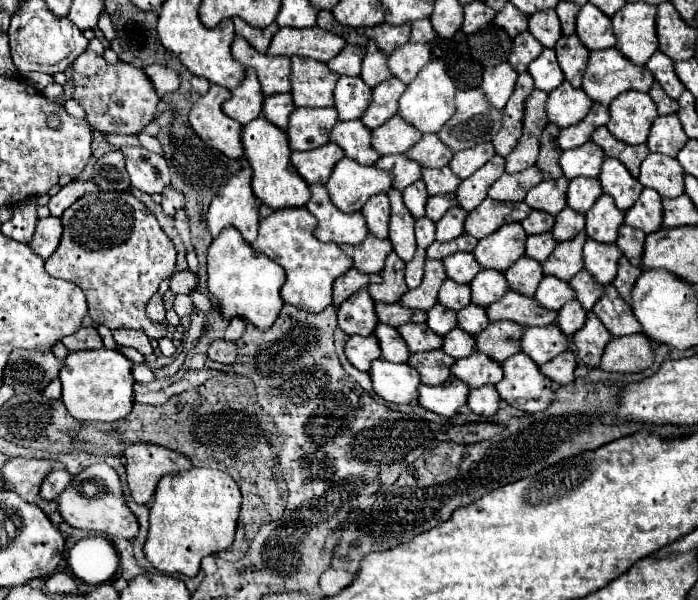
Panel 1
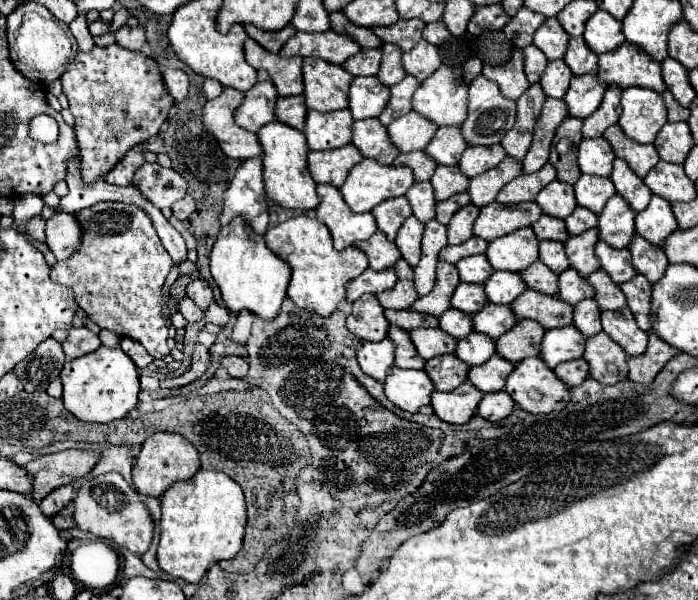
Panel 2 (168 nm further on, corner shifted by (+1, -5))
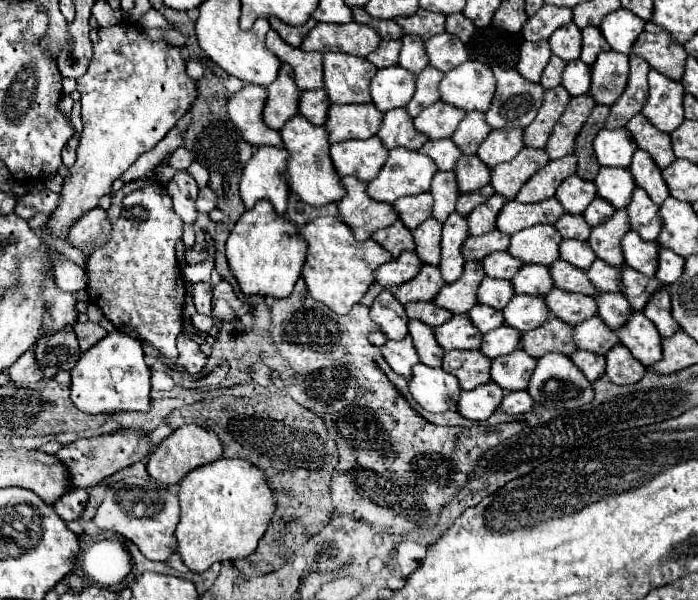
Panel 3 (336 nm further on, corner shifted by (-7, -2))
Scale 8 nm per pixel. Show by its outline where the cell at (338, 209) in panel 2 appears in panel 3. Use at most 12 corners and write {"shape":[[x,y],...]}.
{"shape":[[341,178],[339,218],[357,240],[397,220],[391,204],[373,202],[365,182]]}

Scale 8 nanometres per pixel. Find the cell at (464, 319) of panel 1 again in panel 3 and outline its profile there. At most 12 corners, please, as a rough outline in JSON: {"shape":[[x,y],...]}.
{"shape":[[513,296],[505,324],[529,332],[549,318],[541,296]]}

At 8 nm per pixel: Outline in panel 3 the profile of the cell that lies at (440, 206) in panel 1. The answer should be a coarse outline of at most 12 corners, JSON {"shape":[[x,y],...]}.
{"shape":[[479,192],[461,194],[455,212],[467,216],[475,206],[485,202]]}

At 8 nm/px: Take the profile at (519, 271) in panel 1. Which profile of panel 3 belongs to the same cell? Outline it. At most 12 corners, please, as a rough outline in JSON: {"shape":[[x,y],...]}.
{"shape":[[563,260],[549,266],[561,290],[597,296],[585,272]]}

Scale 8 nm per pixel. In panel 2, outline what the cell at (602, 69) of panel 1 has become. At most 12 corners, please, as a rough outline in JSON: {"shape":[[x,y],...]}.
{"shape":[[627,41],[599,55],[603,83],[665,91],[661,63]]}

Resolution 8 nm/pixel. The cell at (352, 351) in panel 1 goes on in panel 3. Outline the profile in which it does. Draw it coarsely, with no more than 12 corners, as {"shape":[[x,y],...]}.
{"shape":[[409,336],[387,340],[381,354],[399,376],[419,362]]}

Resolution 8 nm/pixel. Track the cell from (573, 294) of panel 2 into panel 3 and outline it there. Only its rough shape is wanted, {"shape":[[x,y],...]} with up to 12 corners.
{"shape":[[595,260],[587,278],[597,292],[619,292],[617,268]]}

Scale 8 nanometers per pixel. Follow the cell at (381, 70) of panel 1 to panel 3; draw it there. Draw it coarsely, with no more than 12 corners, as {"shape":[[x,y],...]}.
{"shape":[[403,36],[399,66],[419,74],[427,66],[423,40]]}

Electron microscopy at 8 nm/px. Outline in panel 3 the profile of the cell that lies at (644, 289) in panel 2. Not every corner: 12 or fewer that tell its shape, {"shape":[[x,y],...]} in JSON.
{"shape":[[665,288],[651,296],[643,314],[661,336],[679,330]]}

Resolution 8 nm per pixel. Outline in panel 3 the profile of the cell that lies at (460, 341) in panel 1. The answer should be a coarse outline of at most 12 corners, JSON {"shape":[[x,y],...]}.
{"shape":[[499,326],[483,336],[479,350],[493,360],[517,350],[521,332]]}

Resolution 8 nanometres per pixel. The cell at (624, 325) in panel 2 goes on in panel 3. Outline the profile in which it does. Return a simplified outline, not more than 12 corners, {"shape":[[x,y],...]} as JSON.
{"shape":[[633,310],[615,334],[643,366],[661,358],[661,336]]}

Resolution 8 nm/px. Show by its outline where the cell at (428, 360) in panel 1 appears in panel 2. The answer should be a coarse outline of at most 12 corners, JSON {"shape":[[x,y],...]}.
{"shape":[[455,355],[425,363],[437,391],[467,381],[469,365]]}

